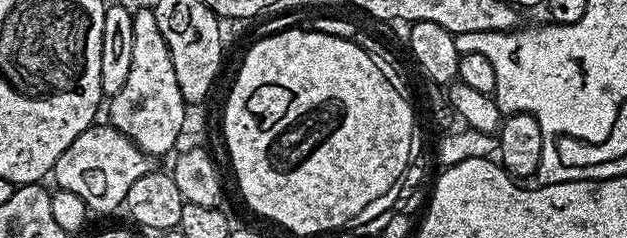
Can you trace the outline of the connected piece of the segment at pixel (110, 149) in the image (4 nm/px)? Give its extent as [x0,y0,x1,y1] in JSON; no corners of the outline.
[53,123,152,214]

